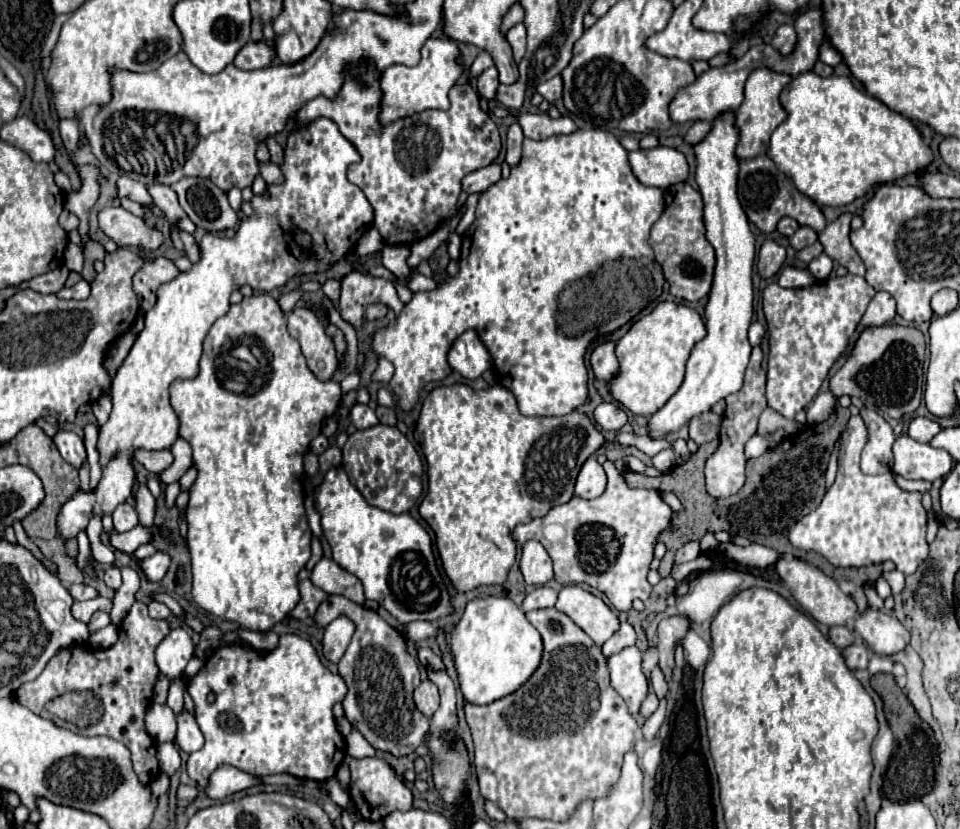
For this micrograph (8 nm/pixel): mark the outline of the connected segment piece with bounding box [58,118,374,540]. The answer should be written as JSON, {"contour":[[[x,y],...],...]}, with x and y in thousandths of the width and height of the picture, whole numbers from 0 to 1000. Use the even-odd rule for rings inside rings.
{"contour":[[[342,142],[327,145],[319,154],[310,157],[308,162],[300,164],[300,174],[296,179],[296,195],[294,195],[294,222],[281,222],[277,224],[277,234],[265,234],[260,246],[265,251],[265,258],[254,263],[242,287],[231,287],[227,282],[213,282],[208,290],[210,309],[196,328],[188,328],[181,338],[169,343],[163,352],[163,369],[152,379],[152,393],[144,403],[135,427],[127,437],[127,441],[121,446],[119,461],[117,461],[117,499],[113,509],[104,516],[102,528],[102,543],[104,543],[104,560],[106,560],[106,579],[98,593],[81,593],[60,622],[60,644],[71,651],[77,649],[85,637],[90,637],[96,618],[108,620],[117,618],[123,608],[131,606],[135,601],[138,589],[142,584],[142,574],[138,567],[138,545],[142,540],[152,543],[169,543],[177,540],[181,531],[185,528],[185,502],[181,492],[177,490],[177,463],[185,456],[204,456],[206,454],[206,437],[210,427],[213,408],[219,398],[219,393],[238,376],[240,372],[240,355],[244,350],[250,350],[252,345],[260,345],[269,352],[281,352],[285,347],[294,347],[304,333],[329,333],[344,328],[344,323],[358,314],[373,294],[377,282],[388,275],[390,265],[390,251],[381,241],[379,232],[363,220],[360,205],[365,198],[375,195],[375,186],[371,176],[356,164],[356,159],[350,154],[350,150]],[[315,277],[321,280],[325,287],[325,299],[319,304],[308,290],[306,280]]]}

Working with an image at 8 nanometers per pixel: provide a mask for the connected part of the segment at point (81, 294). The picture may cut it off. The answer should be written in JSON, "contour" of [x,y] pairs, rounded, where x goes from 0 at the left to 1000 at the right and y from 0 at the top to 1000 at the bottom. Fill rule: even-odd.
{"contour":[[[83,338],[81,343],[73,345],[73,347],[65,347],[58,357],[63,359],[77,359],[77,362],[88,362],[94,357],[94,345],[90,338]]]}

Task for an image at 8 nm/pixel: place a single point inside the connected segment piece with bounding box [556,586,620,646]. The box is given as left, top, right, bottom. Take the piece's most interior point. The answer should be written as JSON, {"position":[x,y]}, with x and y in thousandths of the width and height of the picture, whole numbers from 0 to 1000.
{"position":[613,737]}

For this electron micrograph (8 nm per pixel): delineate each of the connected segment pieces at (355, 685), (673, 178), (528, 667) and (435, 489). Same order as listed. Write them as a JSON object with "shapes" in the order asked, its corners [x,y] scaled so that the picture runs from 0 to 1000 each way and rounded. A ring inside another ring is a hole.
{"shapes":[[[[344,719],[333,731],[333,738],[329,738],[329,755],[340,758],[342,750],[352,743],[363,743],[371,753],[367,774],[352,799],[354,815],[358,815],[363,825],[363,840],[356,847],[360,866],[392,905],[413,914],[429,910],[448,881],[446,866],[435,859],[429,844],[429,835],[438,825],[435,796],[425,789],[421,767],[396,745],[394,738],[369,729],[358,719]]],[[[683,176],[679,181],[654,183],[654,198],[663,217],[671,224],[694,229],[717,215],[717,195],[713,186],[702,179]]],[[[506,719],[488,726],[483,743],[479,745],[479,750],[473,755],[469,765],[469,777],[471,777],[471,791],[479,820],[479,832],[485,847],[492,849],[510,849],[515,844],[521,844],[538,835],[563,803],[565,782],[567,782],[563,762],[548,748],[546,738],[531,721],[525,719]]],[[[488,463],[456,466],[444,478],[440,504],[435,504],[431,519],[431,530],[446,557],[446,596],[438,608],[438,622],[452,642],[456,639],[456,666],[477,714],[488,714],[502,704],[523,704],[538,676],[533,639],[540,632],[569,622],[575,610],[590,608],[598,598],[600,574],[610,552],[627,538],[629,524],[621,519],[610,499],[594,497],[590,504],[588,509],[585,502],[544,502],[533,473],[519,463],[506,470],[492,470]]]]}

